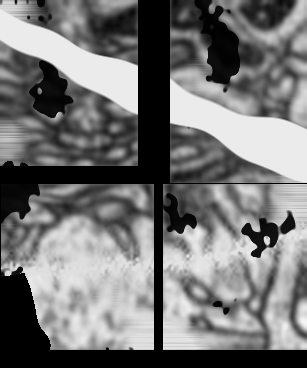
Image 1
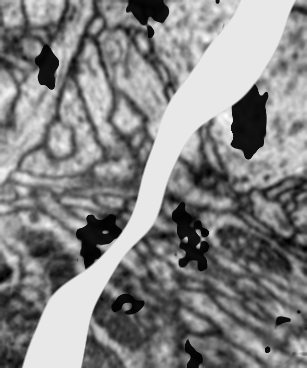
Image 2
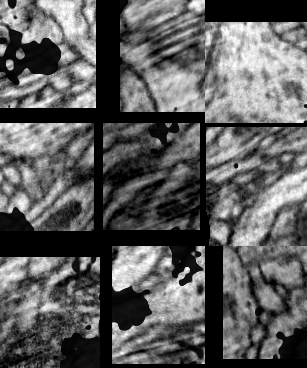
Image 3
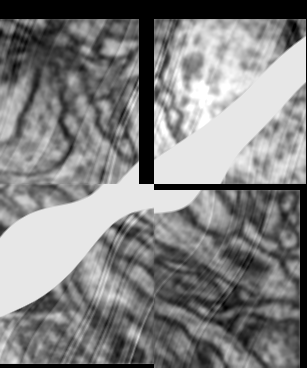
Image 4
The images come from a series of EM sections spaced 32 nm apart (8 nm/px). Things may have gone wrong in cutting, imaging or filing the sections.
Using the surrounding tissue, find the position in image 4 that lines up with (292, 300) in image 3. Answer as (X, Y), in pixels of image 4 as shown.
(115, 69)

